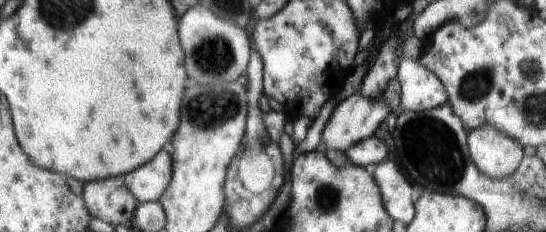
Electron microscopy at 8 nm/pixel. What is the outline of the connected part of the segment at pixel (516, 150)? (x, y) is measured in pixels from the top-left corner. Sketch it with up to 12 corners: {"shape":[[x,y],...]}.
{"shape":[[493,126],[468,131],[471,162],[512,178],[526,149]]}

